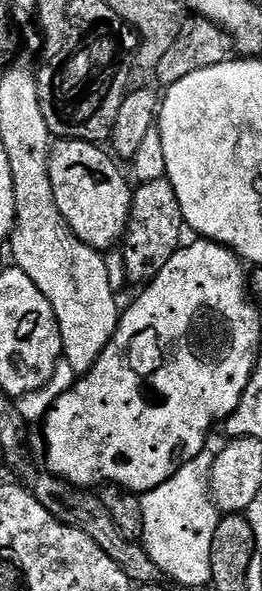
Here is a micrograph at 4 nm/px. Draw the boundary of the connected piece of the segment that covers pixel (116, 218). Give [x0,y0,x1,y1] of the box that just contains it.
[50,139,132,250]

